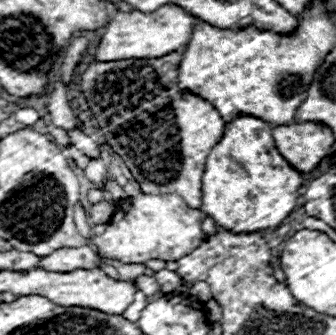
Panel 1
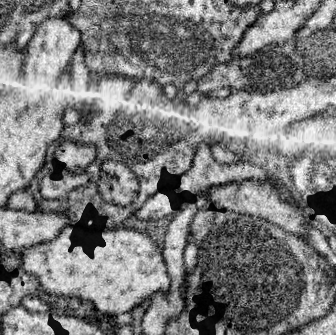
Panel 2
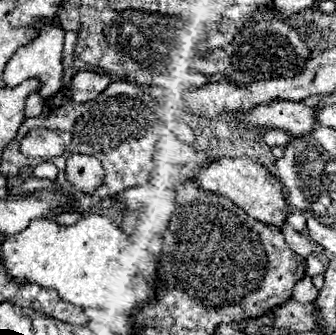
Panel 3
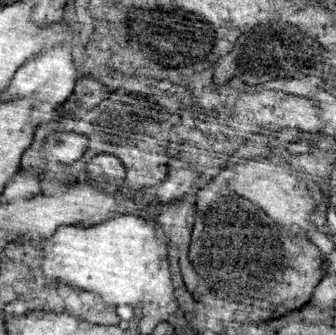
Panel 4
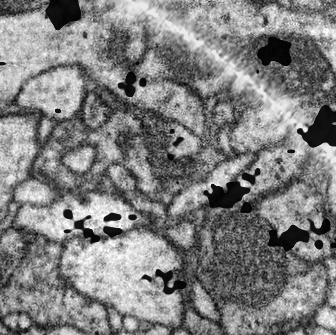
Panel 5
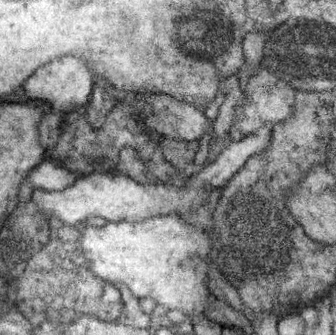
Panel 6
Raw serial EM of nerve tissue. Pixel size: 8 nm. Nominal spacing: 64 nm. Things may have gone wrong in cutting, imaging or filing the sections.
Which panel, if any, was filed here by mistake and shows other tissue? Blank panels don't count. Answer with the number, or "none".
1

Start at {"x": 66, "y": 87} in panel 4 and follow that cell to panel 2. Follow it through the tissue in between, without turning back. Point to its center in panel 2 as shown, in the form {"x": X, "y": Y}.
{"x": 52, "y": 48}

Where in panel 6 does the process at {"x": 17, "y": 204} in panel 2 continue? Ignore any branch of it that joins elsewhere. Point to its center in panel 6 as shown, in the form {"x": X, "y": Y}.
{"x": 53, "y": 179}

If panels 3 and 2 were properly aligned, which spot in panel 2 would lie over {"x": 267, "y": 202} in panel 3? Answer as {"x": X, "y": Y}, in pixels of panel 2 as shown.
{"x": 299, "y": 218}

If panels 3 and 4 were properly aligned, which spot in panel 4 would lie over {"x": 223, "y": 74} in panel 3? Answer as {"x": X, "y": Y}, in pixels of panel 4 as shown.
{"x": 230, "y": 78}

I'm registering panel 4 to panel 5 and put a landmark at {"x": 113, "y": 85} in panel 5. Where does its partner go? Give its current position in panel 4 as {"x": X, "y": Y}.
{"x": 99, "y": 73}

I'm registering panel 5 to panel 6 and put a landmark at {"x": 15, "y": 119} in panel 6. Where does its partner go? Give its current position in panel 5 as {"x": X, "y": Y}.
{"x": 3, "y": 134}

